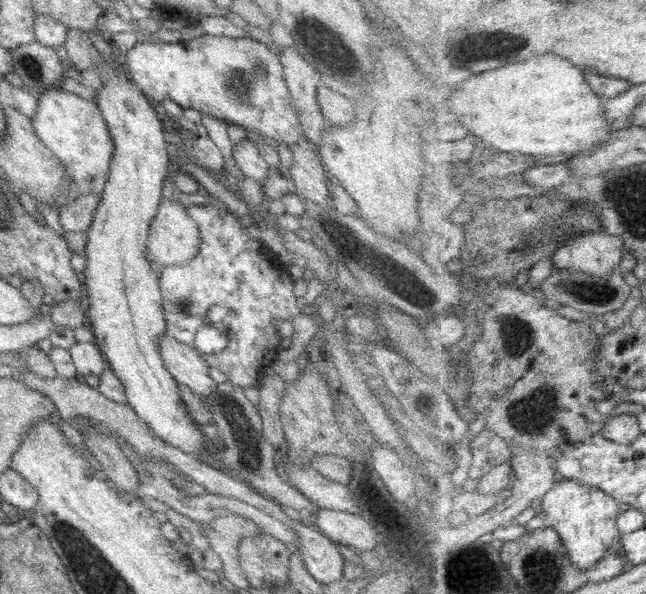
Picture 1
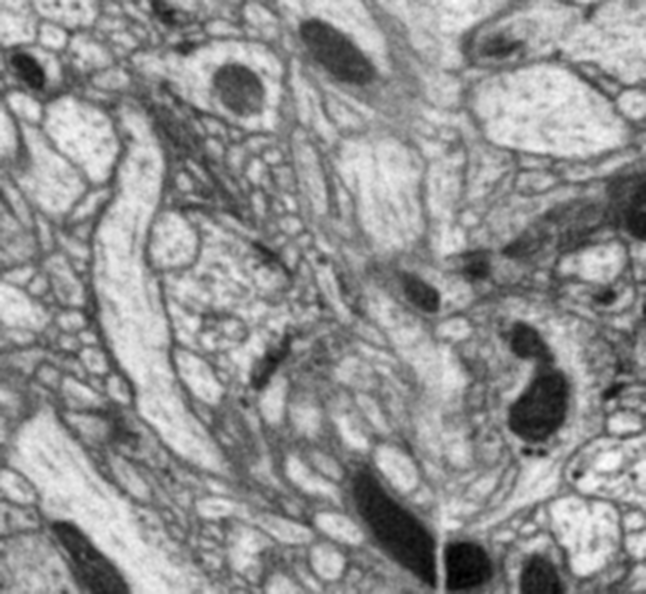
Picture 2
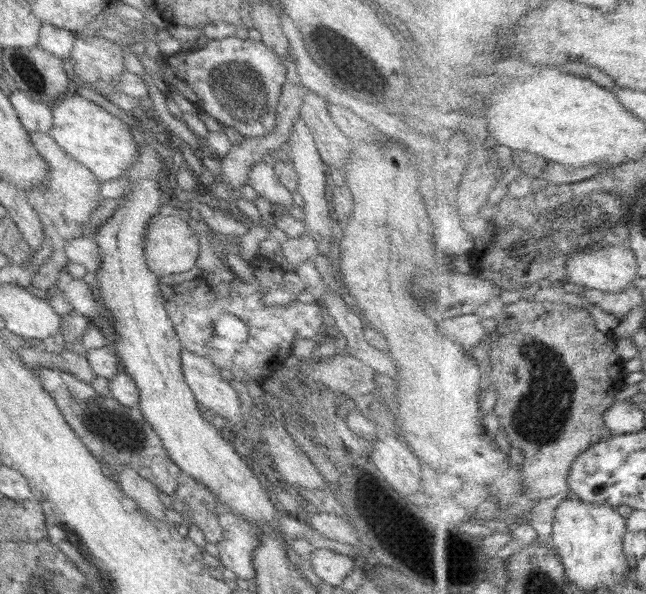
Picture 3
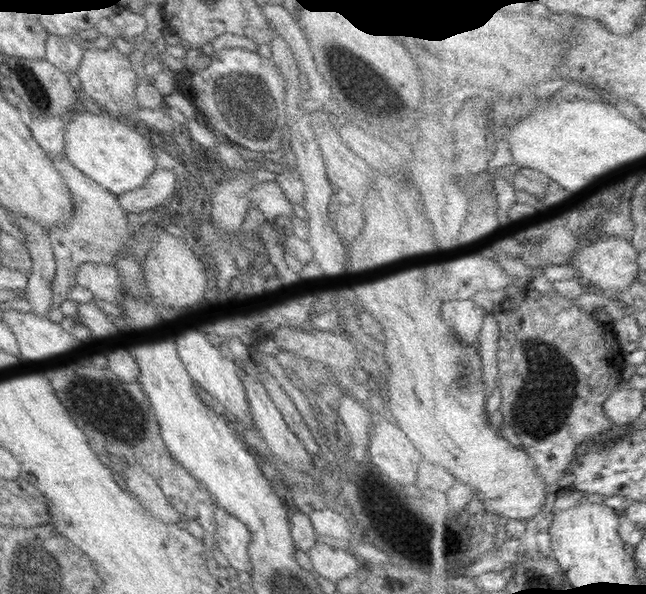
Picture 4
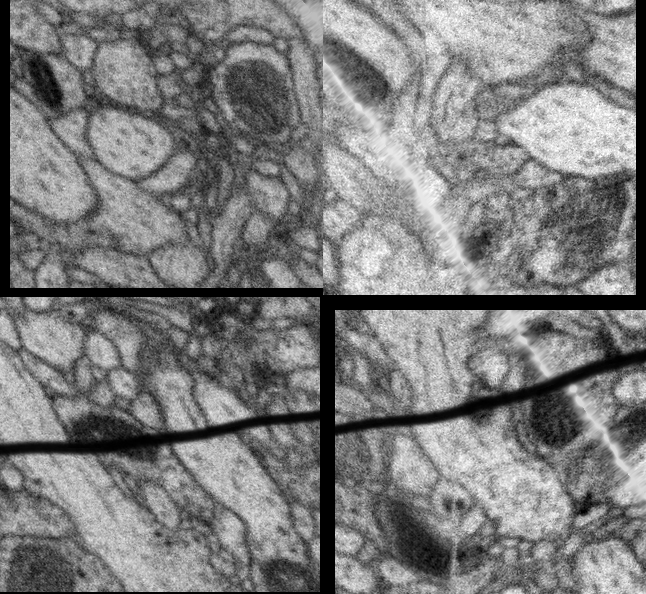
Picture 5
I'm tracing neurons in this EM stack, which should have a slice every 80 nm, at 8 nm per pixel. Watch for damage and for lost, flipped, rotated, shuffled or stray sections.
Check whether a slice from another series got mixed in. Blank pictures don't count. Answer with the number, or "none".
none

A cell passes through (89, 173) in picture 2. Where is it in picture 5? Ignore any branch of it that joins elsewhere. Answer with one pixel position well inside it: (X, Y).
(131, 145)

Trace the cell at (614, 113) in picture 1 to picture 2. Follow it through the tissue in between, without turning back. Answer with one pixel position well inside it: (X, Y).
(637, 104)

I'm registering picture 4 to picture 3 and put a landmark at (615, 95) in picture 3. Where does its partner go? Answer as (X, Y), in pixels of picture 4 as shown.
(623, 117)

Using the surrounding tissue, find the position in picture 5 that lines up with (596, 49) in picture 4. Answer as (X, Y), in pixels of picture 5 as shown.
(575, 29)

